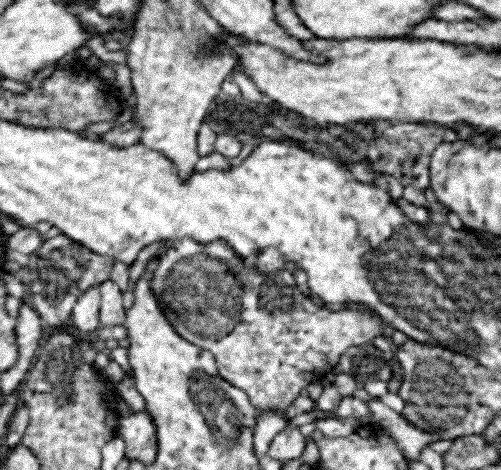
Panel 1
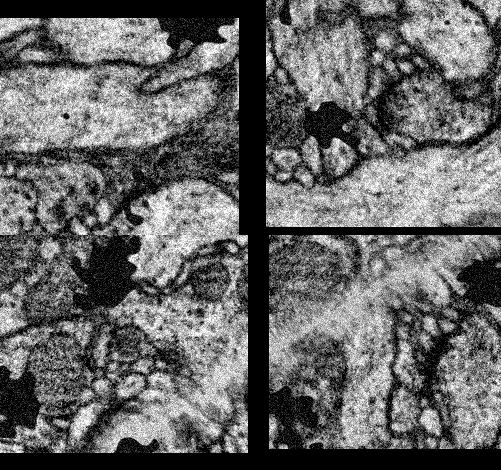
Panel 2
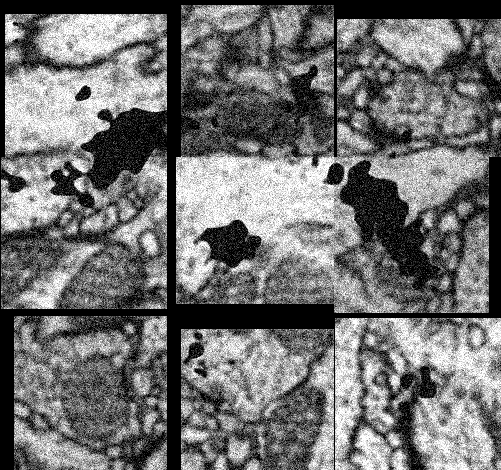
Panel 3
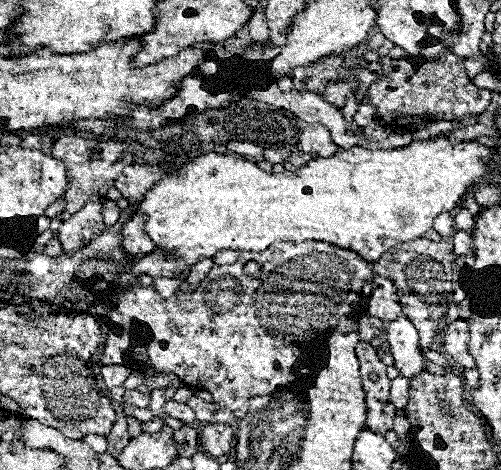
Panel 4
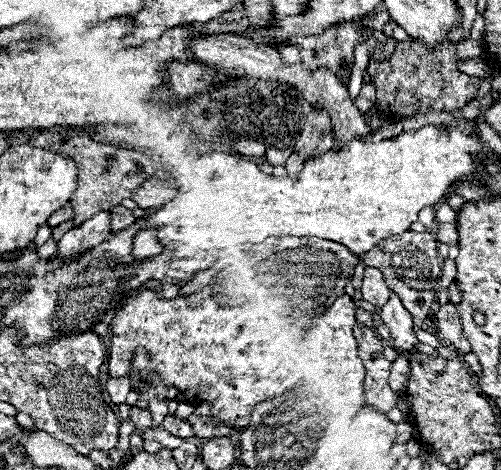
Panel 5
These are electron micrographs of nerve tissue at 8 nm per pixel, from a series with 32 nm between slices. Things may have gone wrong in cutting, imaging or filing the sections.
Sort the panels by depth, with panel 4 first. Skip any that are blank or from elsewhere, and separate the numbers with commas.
4, 5, 3, 2, 1

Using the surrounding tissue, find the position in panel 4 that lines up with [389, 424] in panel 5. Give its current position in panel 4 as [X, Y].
[385, 443]

